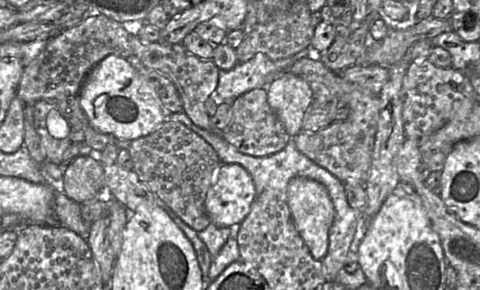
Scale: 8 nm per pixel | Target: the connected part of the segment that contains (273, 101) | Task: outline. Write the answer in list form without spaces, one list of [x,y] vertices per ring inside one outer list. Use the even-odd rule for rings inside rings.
[[[283,73],[267,88],[267,101],[291,137],[301,133],[304,115],[313,101],[308,83],[293,73]]]

